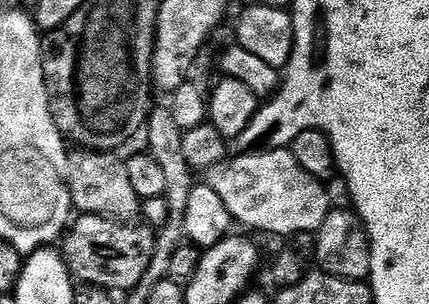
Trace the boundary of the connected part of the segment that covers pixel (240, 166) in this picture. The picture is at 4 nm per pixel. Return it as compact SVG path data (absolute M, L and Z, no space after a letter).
M290 149L286 150L256 150L254 152L239 152L226 163L214 166L206 171L205 185L213 188L217 196L229 208L232 219L251 230L260 230L263 234L315 234L325 224L325 216L332 210L327 195L327 187L320 179L309 176L301 164L291 155Z

